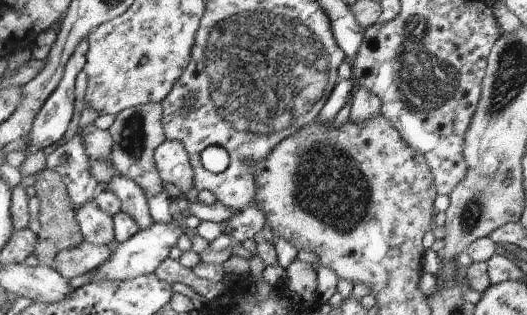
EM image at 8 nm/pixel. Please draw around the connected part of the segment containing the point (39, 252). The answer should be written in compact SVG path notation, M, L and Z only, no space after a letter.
M47 167L40 172L36 179L34 194L39 198L41 230L39 231L40 241L37 243L36 256L41 264L54 267L57 255L65 249L70 249L86 240L82 224L78 219L78 212L72 202L69 187L63 178L63 175L51 167Z

